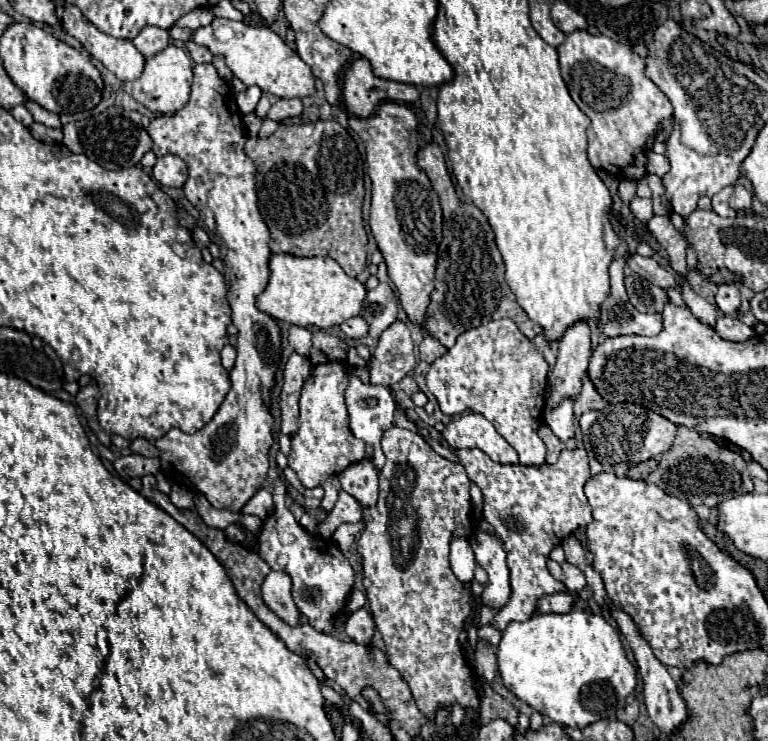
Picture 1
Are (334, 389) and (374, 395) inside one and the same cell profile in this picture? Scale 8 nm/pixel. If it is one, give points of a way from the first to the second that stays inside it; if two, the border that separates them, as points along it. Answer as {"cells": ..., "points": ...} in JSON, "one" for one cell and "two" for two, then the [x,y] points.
{"cells":"two","points":[[367,445],[363,440],[356,438],[350,430],[345,393],[346,388],[350,385],[350,378],[352,376],[358,377],[363,382],[368,382]]}

